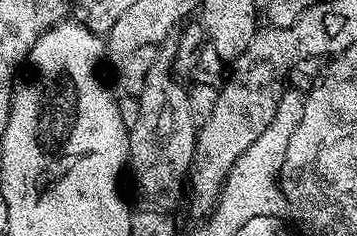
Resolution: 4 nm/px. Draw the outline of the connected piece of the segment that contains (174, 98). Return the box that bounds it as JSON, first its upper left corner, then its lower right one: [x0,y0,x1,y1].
[129,44,196,212]

